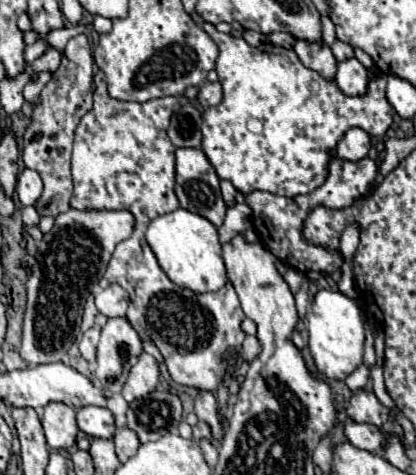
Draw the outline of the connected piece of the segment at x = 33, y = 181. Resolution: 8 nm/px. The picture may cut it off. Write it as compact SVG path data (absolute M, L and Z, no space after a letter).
M24 170L16 184L16 194L22 206L34 206L42 196L42 178L36 170Z

